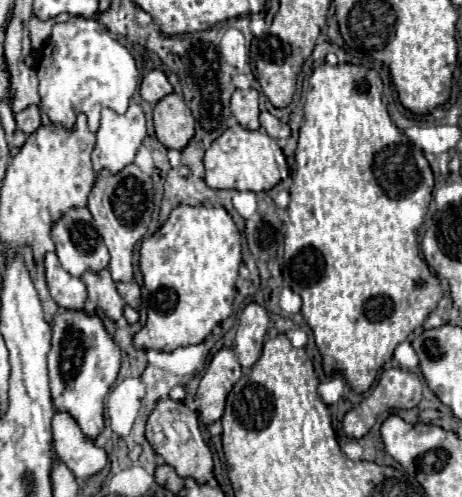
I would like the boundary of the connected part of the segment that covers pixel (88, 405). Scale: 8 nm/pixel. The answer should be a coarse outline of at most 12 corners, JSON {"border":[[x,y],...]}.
{"border":[[58,308],[48,376],[52,402],[88,438],[120,348],[96,312]]}

